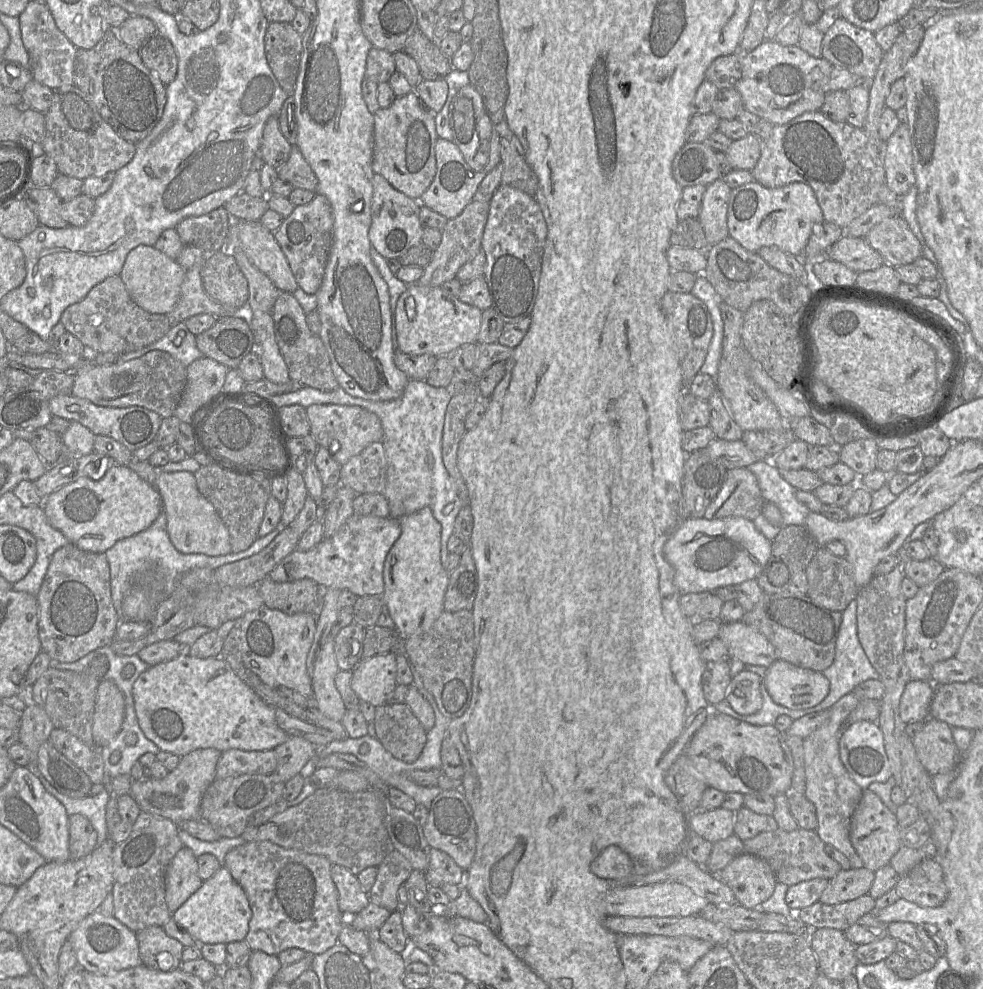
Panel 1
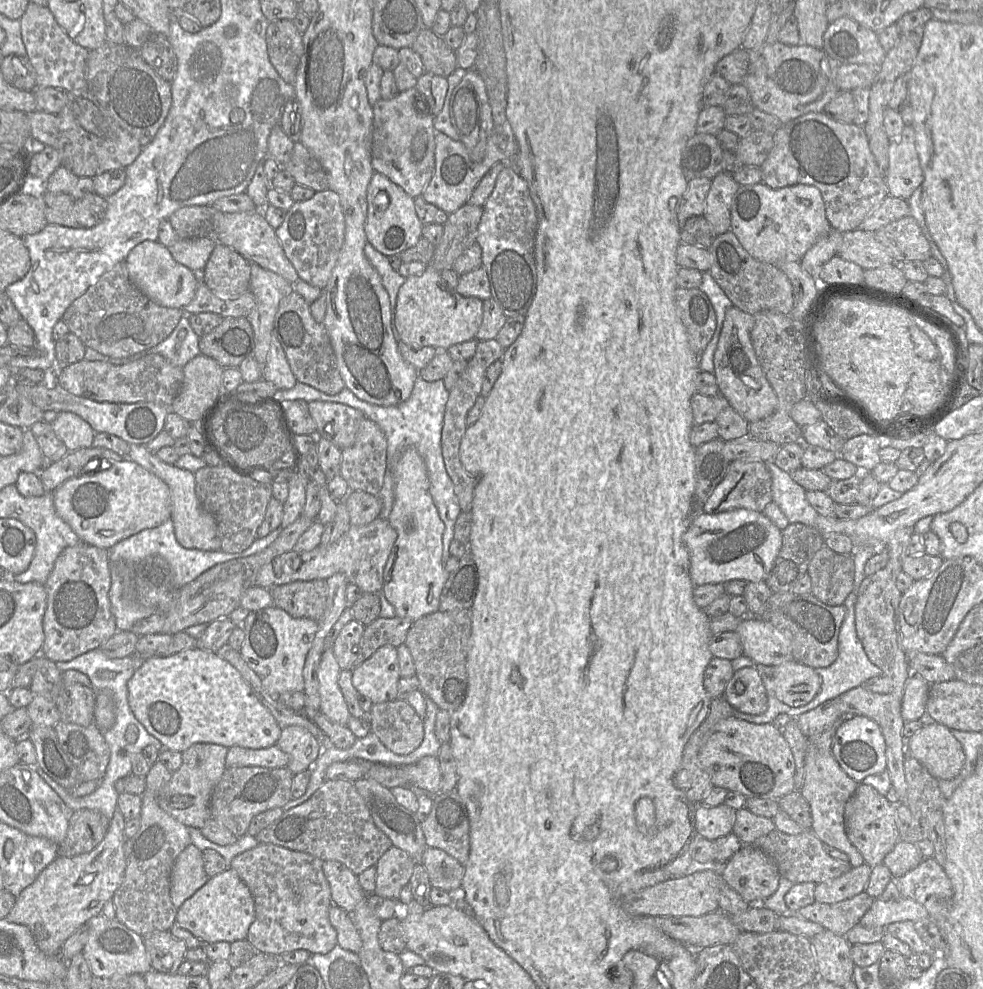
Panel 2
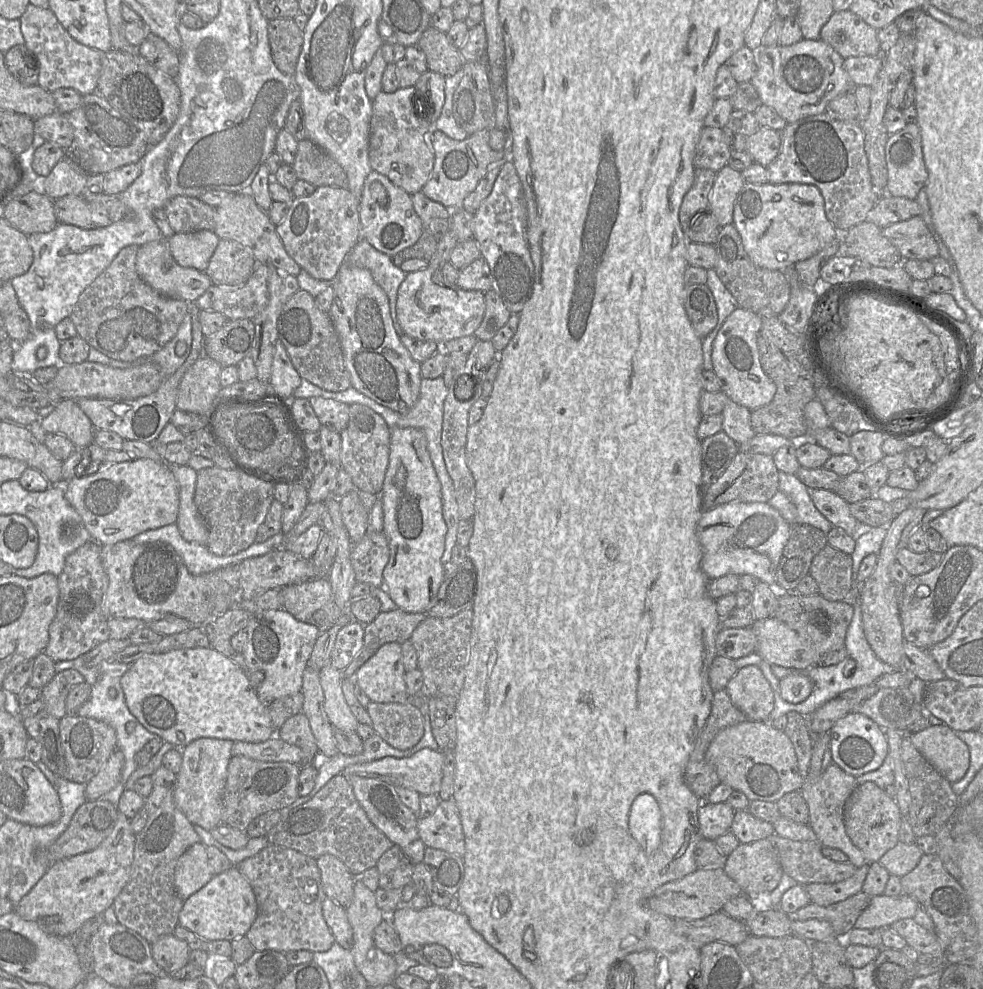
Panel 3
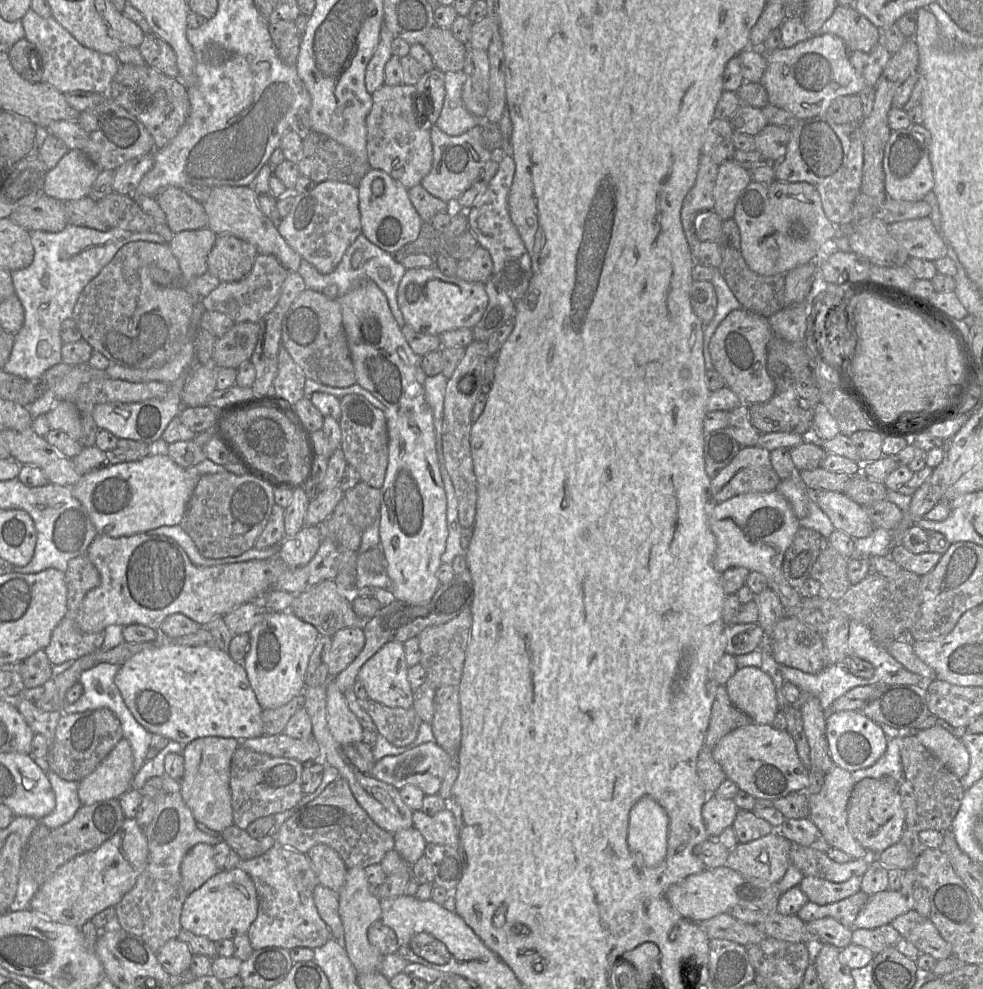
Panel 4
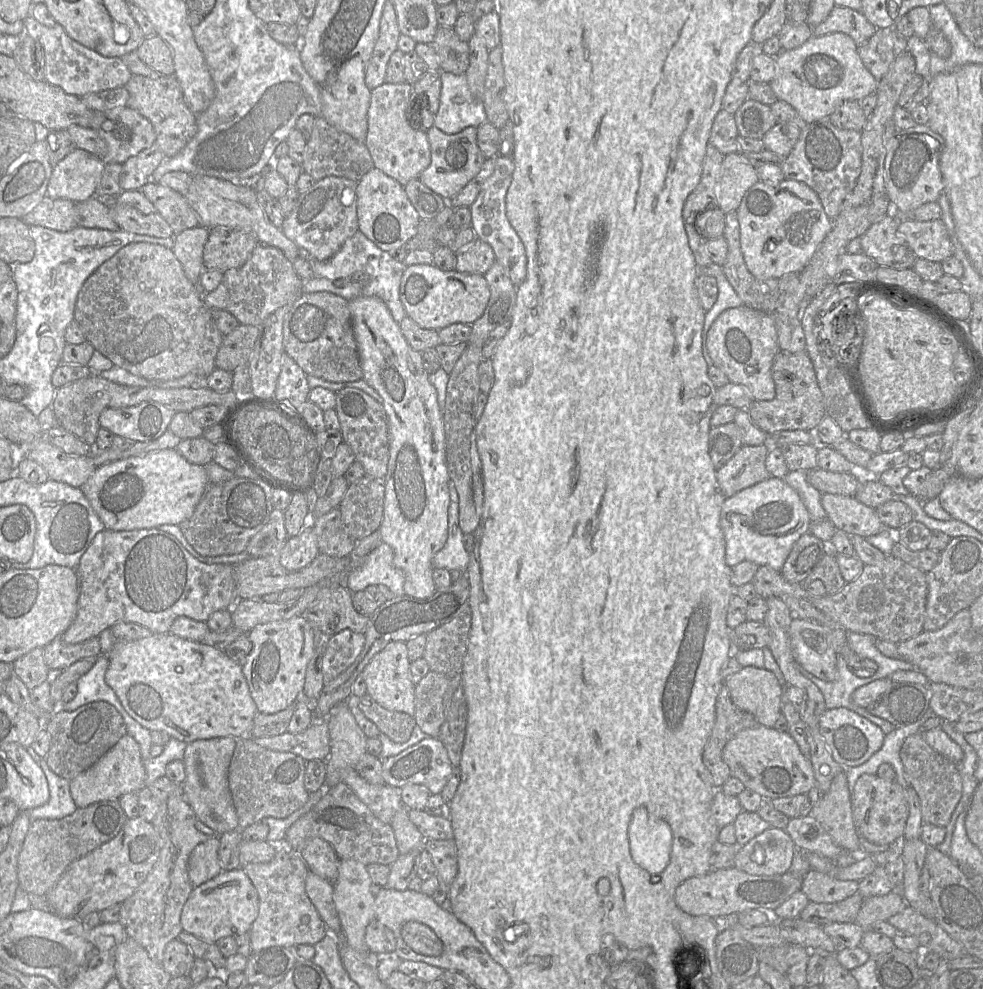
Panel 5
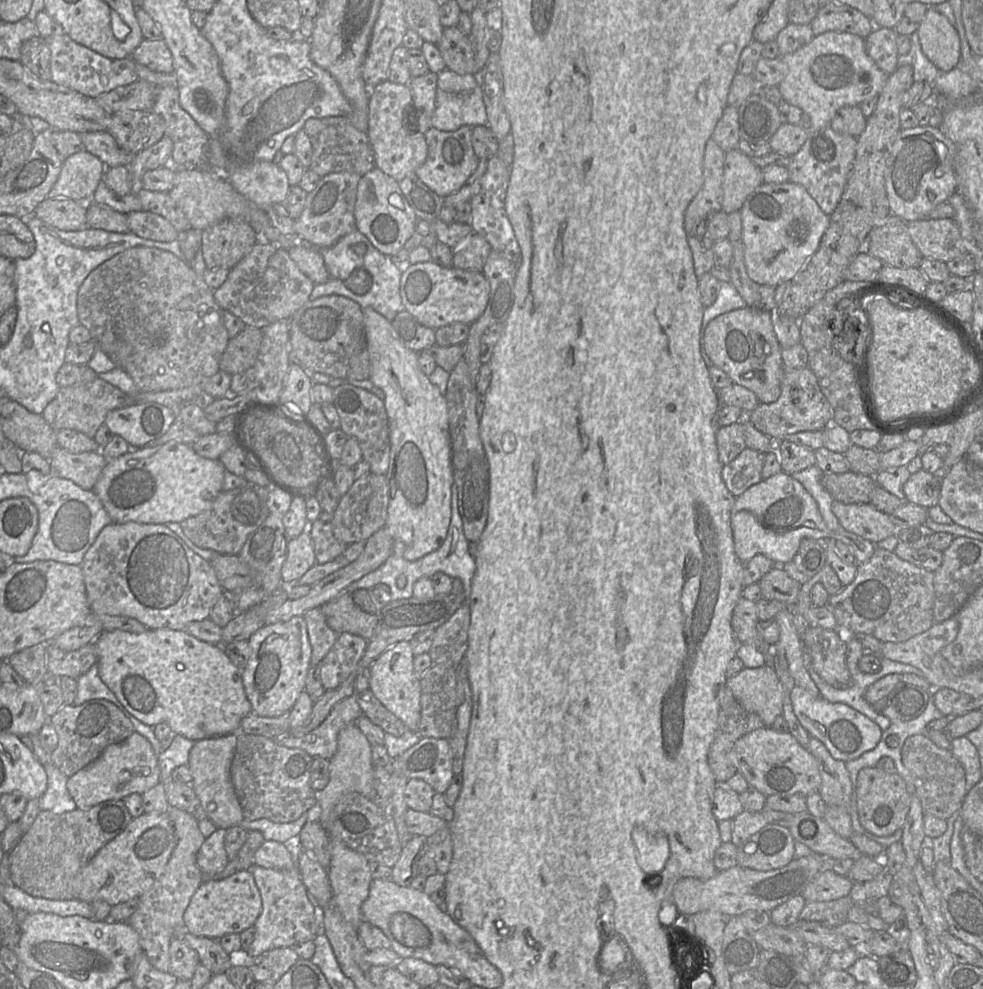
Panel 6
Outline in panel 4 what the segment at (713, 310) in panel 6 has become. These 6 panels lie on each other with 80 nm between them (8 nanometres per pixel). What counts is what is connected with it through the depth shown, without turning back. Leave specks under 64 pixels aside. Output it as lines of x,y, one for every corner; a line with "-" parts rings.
715,269
715,274
711,282
717,294
717,307
713,319
704,327
703,331
703,355
705,370
714,370
710,352
709,343
721,321
733,310
740,309
742,306
734,296
725,279
720,275
719,269

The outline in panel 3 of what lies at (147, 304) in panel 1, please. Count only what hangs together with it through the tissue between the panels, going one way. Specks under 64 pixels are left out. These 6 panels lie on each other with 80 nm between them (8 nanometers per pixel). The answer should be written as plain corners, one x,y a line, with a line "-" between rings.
166,240
151,241
141,245
136,256
136,270
142,280
159,293
188,303
195,302
212,286
212,281
205,272
179,265
174,260

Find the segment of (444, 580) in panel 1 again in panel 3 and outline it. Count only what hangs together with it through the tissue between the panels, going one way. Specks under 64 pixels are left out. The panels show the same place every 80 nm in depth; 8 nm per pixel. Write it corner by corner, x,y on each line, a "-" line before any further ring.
392,428
389,465
380,494
383,507
383,533
387,537
390,557
383,571
383,586
397,608
409,613
422,613
436,602
444,581
441,562
445,549
447,526
442,513
441,484
431,461
425,434
416,428

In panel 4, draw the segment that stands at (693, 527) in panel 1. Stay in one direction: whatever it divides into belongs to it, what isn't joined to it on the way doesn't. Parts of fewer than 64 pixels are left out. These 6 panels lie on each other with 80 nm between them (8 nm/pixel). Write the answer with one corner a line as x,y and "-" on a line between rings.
777,490
746,493
713,504
709,524
716,539
716,551
712,559
715,570
723,573
729,568
745,567
749,571
758,571
766,577
768,587
785,608
801,605
802,596
788,584
782,574
784,553
800,528
799,519
782,494

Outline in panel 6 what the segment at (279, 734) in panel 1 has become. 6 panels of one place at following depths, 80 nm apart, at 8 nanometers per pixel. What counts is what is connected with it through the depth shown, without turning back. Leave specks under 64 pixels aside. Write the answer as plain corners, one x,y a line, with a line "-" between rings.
169,628
147,629
141,633
102,631
94,643
102,681
125,709
144,724
154,727
165,722
175,734
199,741
240,731
241,720
252,712
242,681
242,669
230,660
220,644
202,641
184,629

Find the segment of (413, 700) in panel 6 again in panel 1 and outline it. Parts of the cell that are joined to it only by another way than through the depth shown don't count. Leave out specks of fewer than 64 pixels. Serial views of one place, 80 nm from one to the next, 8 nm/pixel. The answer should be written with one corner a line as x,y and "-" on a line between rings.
394,652
361,660
352,670
351,688
361,701
375,707
386,704
397,686

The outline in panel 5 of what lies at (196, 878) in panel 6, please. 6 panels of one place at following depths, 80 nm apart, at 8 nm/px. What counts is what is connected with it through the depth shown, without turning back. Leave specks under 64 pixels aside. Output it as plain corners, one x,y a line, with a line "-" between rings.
171,796
151,822
161,838
159,857
145,881
121,903
120,923
147,952
149,957
162,964
167,944
178,938
183,931
181,913
193,885
188,875
188,860
194,848
214,836
206,835
196,828
198,818
183,797

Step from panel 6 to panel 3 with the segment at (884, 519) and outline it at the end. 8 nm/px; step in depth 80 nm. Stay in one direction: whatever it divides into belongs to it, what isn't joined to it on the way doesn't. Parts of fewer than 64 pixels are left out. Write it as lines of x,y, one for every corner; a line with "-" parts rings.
809,489
815,507
833,525
843,529
848,535
856,537
863,529
850,512
849,503
833,491

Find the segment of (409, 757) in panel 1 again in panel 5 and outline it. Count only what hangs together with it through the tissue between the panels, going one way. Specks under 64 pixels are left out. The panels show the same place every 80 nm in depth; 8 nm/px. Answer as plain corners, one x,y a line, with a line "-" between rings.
368,693
358,697
358,706
364,715
396,743
409,740
417,723
414,716
383,708

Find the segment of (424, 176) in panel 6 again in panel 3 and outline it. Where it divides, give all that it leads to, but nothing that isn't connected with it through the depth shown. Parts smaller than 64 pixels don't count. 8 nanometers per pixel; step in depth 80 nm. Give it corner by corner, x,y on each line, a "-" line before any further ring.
436,129
432,134
432,146
434,166
421,191
448,209
461,209
464,199
476,188
490,167
511,160
503,150
495,151
489,146
489,130
480,130
464,140
455,140

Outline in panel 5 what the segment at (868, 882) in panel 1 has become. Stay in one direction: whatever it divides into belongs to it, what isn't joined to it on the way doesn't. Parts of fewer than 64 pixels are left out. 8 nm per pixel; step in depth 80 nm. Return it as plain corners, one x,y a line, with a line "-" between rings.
809,870
803,878
801,891
814,903
834,903
858,891
859,881
839,880
822,872

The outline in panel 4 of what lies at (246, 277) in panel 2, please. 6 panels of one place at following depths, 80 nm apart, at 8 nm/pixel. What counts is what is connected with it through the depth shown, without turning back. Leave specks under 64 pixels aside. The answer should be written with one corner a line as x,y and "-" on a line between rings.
217,234
207,258
208,272
220,282
239,281
251,271
258,254
255,246
232,234

